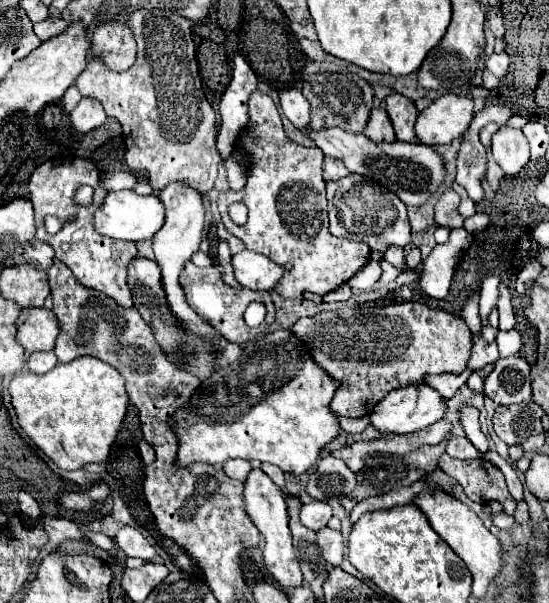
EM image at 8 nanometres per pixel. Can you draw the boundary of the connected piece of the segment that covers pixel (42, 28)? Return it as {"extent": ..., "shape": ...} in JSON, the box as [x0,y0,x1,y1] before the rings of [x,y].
{"extent":[34,18,68,42],"shape":[[[48,18],[48,20],[40,22],[40,24],[34,24],[34,32],[36,32],[36,36],[38,36],[42,42],[48,40],[48,38],[58,36],[58,34],[64,32],[66,28],[68,28],[68,22],[62,20],[62,18]]]}

